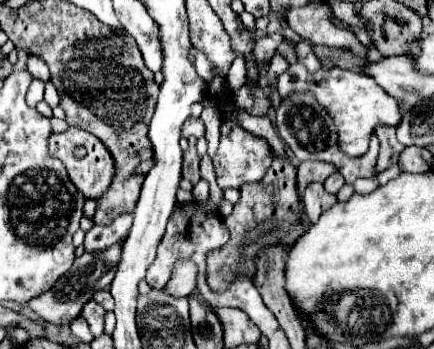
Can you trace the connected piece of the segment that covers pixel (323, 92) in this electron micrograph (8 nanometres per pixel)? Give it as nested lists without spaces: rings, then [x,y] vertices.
[[[291,64],[279,78],[279,96],[287,96],[287,92],[305,92],[311,90],[315,92],[319,104],[335,118],[335,126],[339,132],[339,146],[343,152],[349,156],[363,156],[369,148],[371,134],[375,132],[377,126],[391,126],[397,128],[399,120],[403,118],[401,110],[401,100],[389,96],[373,78],[353,72],[353,70],[343,70],[343,68],[321,68],[315,74],[307,72],[303,64]]]

